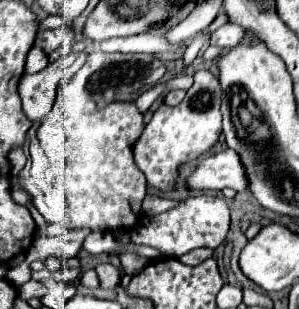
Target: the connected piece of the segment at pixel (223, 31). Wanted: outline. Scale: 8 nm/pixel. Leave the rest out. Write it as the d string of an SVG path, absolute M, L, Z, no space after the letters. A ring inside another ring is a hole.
M228 22L228 24L220 26L220 28L212 34L210 44L212 44L212 46L220 46L220 48L228 50L228 48L232 48L234 44L238 44L238 40L242 38L242 34L244 34L244 28L242 28L242 26Z

